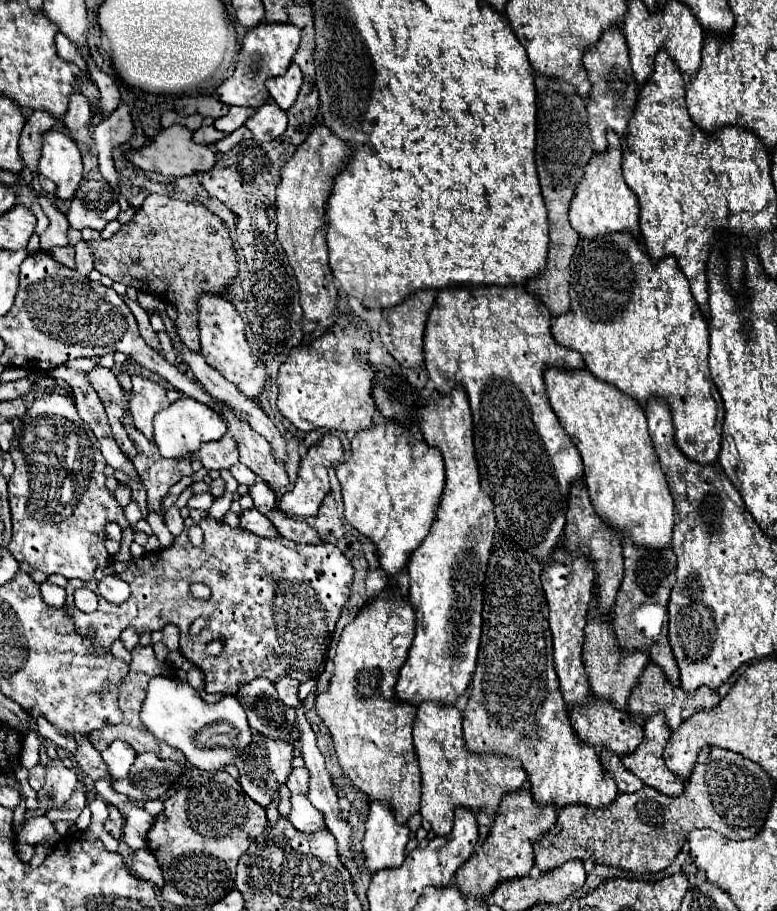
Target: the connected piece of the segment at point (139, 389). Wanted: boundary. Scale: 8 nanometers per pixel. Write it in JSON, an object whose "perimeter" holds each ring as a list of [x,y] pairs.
{"perimeter":[[[131,375],[131,383],[133,389],[129,407],[133,423],[147,439],[153,439],[153,415],[169,405],[167,391],[159,383],[145,379],[141,375]]]}

